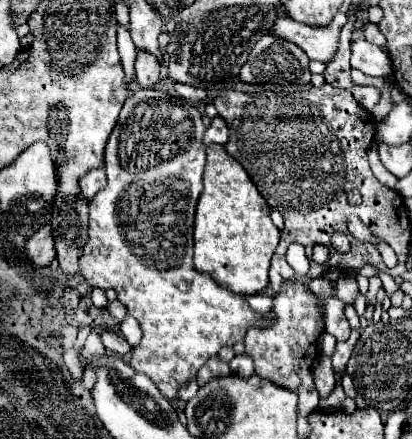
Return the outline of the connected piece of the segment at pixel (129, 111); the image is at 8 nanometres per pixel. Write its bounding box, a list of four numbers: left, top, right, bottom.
[80,89,274,399]

